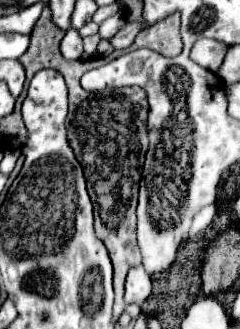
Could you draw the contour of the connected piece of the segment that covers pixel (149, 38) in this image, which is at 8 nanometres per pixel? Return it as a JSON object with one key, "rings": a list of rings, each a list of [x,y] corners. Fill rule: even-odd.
{"rings":[[[168,16],[154,26],[142,30],[134,44],[130,46],[132,50],[136,48],[152,48],[156,52],[162,52],[164,56],[176,56],[182,50],[182,38],[180,38],[180,18],[178,16]]]}

